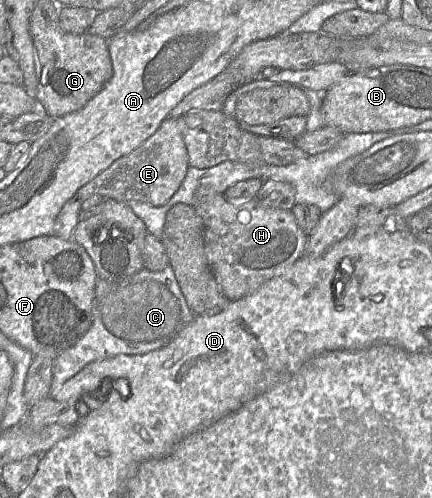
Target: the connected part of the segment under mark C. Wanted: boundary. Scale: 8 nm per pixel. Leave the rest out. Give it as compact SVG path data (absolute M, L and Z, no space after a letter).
M171 266L160 271L144 268L118 280L98 277L91 327L73 346L53 359L52 391L94 361L120 354L143 355L167 346L195 317Z

